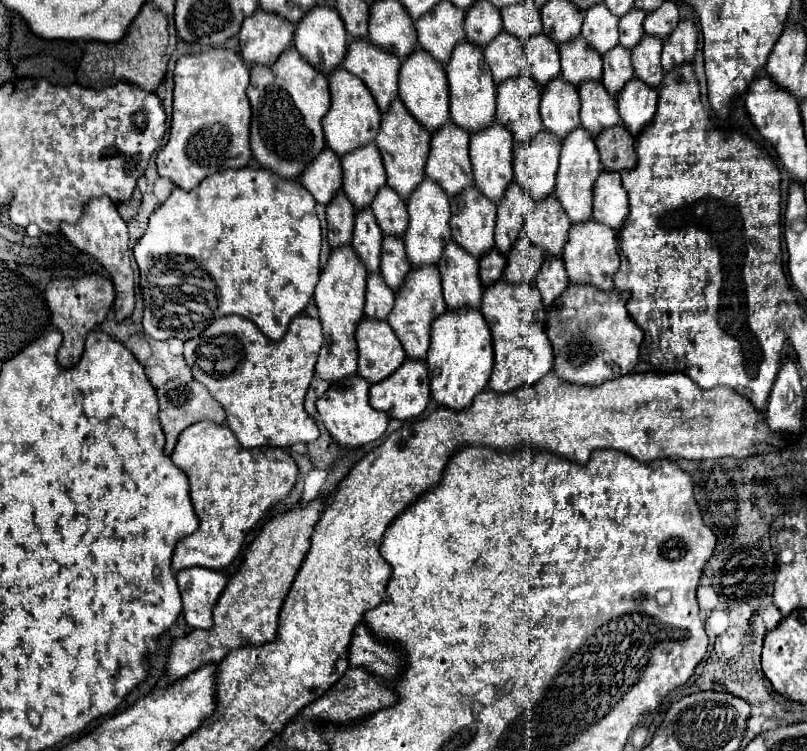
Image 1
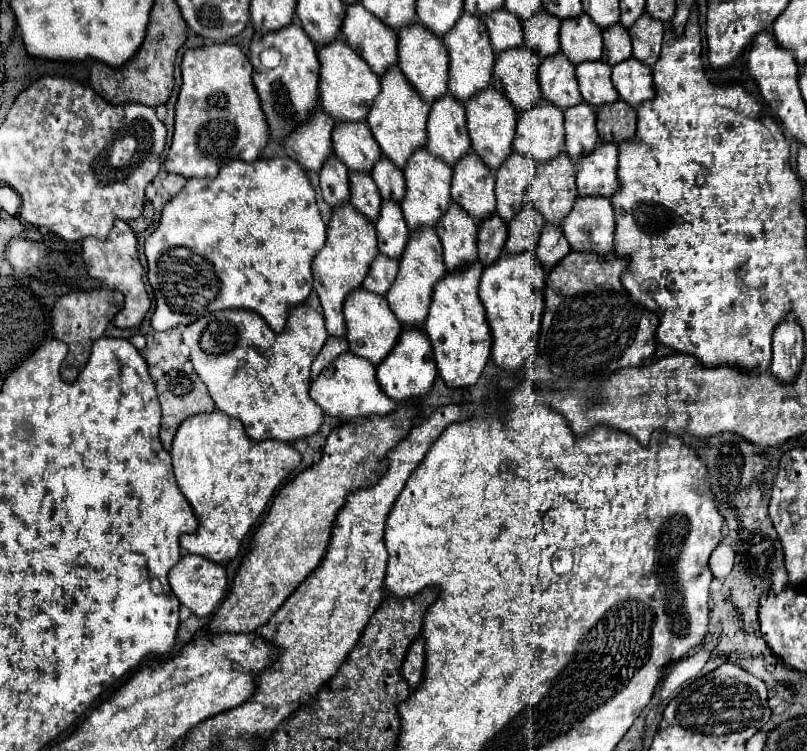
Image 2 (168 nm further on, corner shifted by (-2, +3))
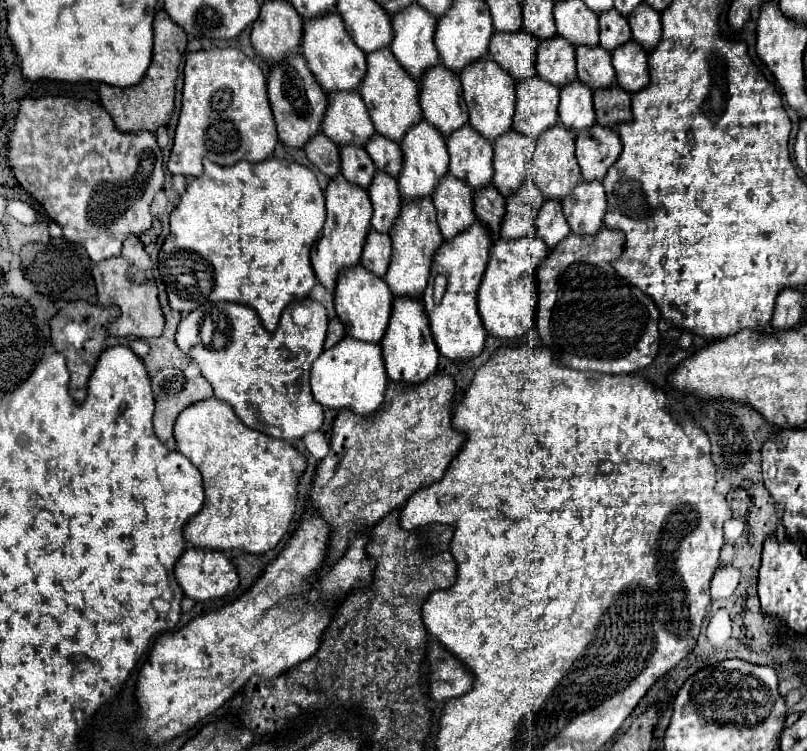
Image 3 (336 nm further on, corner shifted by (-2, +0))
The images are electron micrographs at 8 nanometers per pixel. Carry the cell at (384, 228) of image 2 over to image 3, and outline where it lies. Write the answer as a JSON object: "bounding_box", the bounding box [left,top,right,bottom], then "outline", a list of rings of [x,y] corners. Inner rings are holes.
{"bounding_box":[369,170,401,234],"outline":[[[377,170],[371,180],[371,186],[369,186],[369,196],[373,202],[373,218],[371,218],[373,228],[377,232],[389,234],[393,220],[397,218],[397,212],[401,208],[397,178],[389,176],[387,172]]]}

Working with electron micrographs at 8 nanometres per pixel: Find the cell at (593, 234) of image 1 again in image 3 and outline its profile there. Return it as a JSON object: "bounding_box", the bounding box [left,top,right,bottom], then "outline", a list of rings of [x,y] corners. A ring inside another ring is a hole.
{"bounding_box":[563,182,607,234],"outline":[[[581,182],[563,202],[563,214],[575,234],[597,234],[603,226],[607,198],[601,182]]]}

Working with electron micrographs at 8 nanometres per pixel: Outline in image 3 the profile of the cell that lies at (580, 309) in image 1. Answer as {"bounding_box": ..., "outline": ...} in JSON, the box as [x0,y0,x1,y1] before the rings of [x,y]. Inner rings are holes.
{"bounding_box":[537,226,657,374],"outline":[[[605,226],[597,236],[573,236],[571,232],[549,250],[545,264],[537,268],[537,328],[543,344],[551,348],[563,364],[569,364],[569,368],[631,374],[649,366],[657,356],[657,306],[611,266],[611,262],[621,256],[623,240],[623,232]]]}

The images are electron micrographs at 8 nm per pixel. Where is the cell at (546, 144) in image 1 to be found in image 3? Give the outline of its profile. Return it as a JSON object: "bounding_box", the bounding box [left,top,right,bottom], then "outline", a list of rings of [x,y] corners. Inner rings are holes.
{"bounding_box":[515,74,559,140],"outline":[[[533,74],[533,80],[517,84],[515,92],[515,130],[521,130],[525,136],[537,140],[547,128],[559,122],[559,88],[553,88],[553,84],[545,84],[545,80]]]}

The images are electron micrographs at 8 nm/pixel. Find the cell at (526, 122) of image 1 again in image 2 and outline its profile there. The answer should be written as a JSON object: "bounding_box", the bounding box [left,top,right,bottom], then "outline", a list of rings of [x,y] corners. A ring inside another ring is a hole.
{"bounding_box":[493,45,541,113],"outline":[[[527,45],[521,49],[509,49],[509,53],[499,53],[495,61],[493,87],[511,101],[517,113],[525,113],[541,101],[537,81],[539,65],[537,55]]]}

